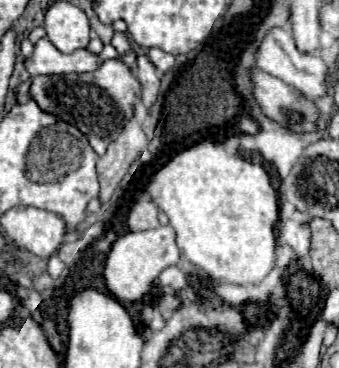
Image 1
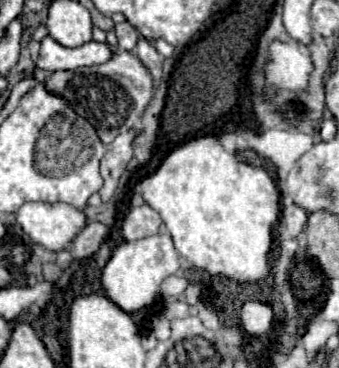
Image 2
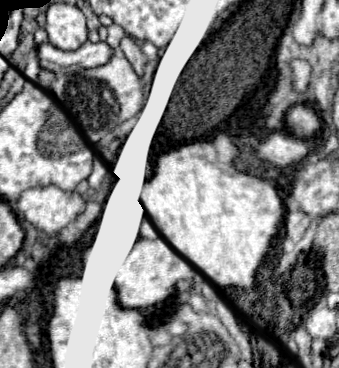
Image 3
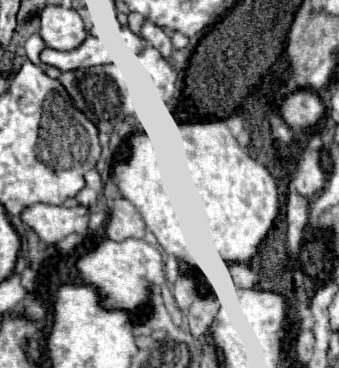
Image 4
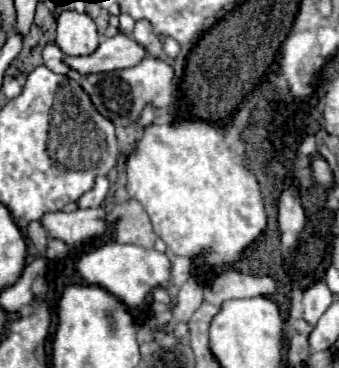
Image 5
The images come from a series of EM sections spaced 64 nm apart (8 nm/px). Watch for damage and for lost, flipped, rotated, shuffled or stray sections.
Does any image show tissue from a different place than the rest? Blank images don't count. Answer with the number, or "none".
none

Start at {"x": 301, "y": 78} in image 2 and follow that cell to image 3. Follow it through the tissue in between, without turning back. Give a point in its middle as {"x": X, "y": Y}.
{"x": 302, "y": 70}

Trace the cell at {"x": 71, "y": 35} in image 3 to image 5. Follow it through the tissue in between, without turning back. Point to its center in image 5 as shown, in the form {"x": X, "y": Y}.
{"x": 76, "y": 35}

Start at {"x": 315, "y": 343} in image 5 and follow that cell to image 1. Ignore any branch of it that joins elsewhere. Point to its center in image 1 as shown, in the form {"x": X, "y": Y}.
{"x": 335, "y": 311}

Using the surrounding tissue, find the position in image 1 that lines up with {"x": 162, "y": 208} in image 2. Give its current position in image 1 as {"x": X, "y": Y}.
{"x": 162, "y": 200}

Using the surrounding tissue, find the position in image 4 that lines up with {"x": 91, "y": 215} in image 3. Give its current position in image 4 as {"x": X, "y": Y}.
{"x": 91, "y": 229}

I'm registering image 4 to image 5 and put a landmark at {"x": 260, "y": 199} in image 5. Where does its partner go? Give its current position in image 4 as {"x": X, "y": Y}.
{"x": 267, "y": 188}

